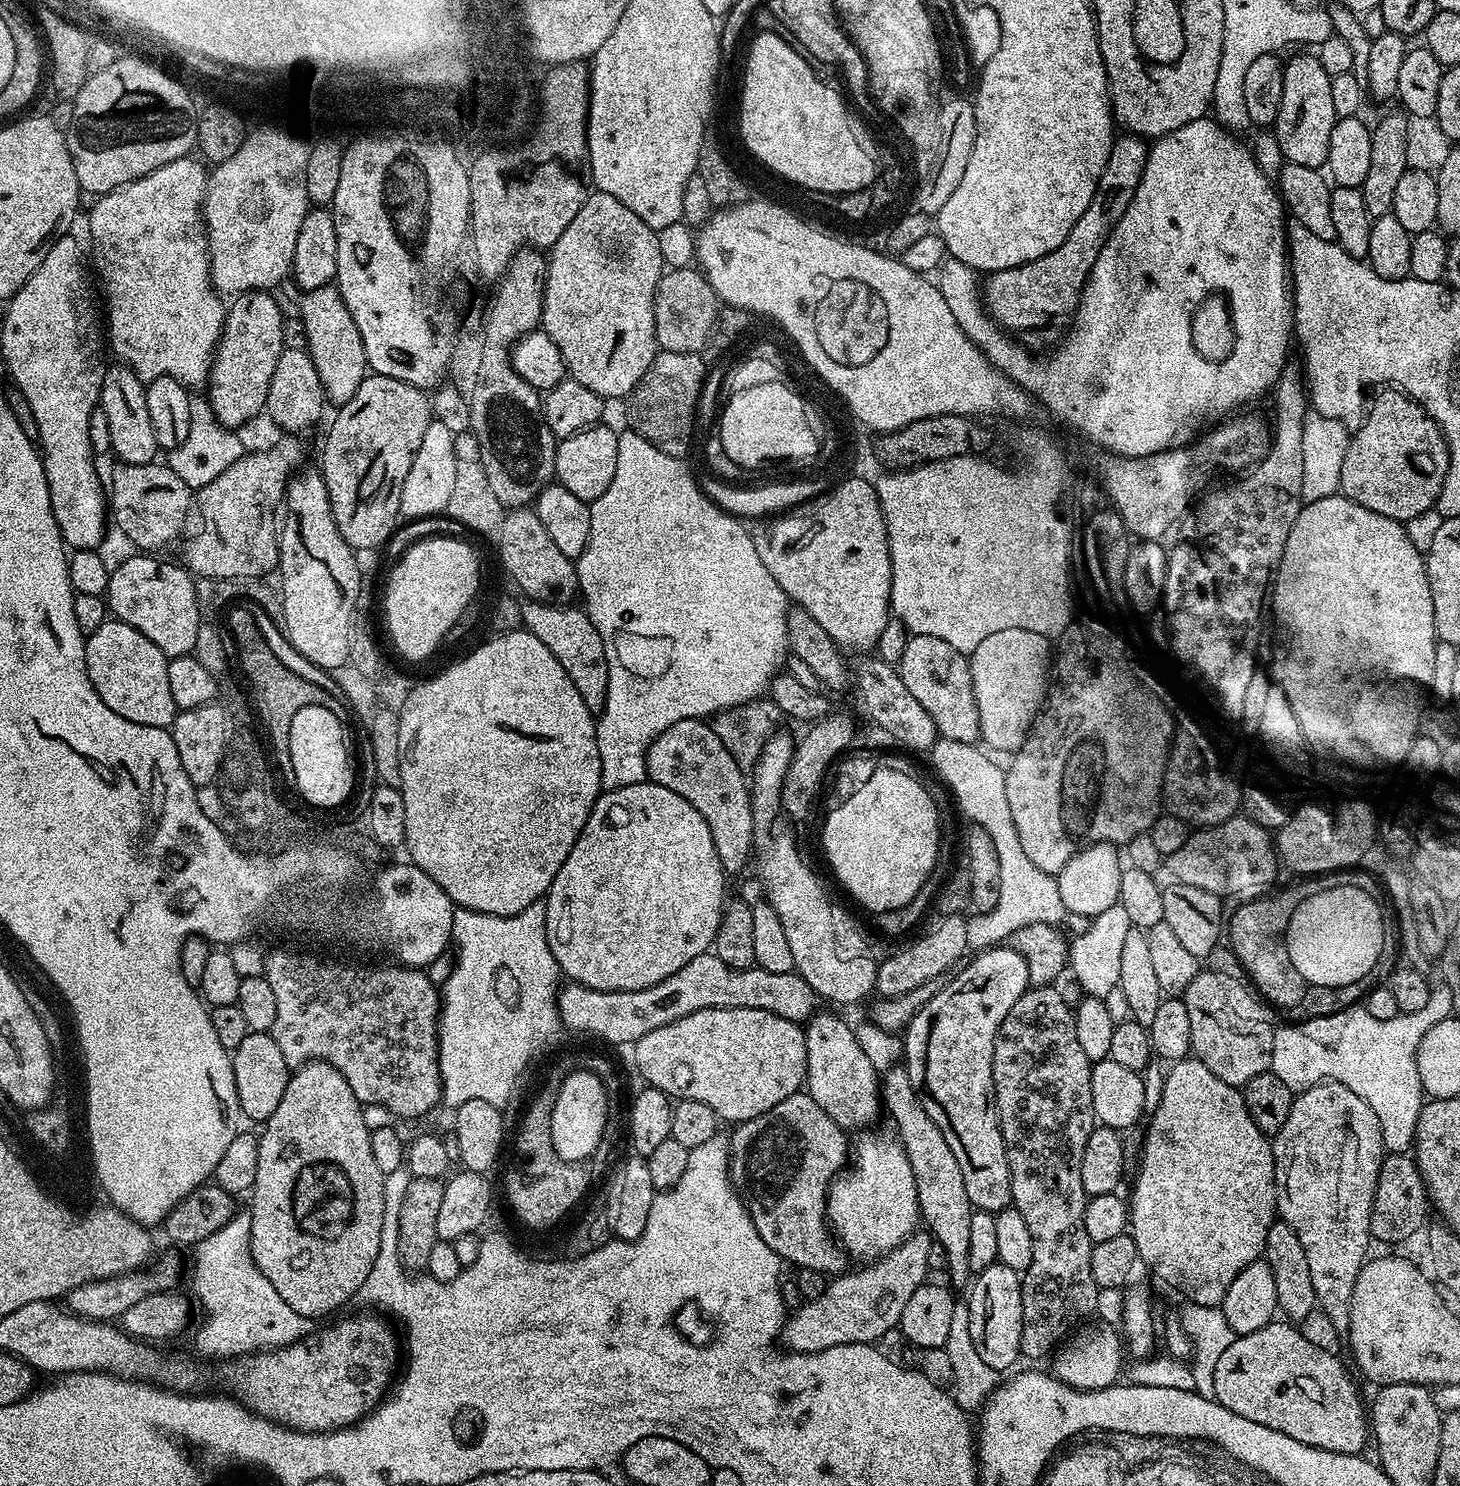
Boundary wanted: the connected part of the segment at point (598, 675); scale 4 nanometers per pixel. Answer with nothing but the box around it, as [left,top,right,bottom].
[521,600,608,714]

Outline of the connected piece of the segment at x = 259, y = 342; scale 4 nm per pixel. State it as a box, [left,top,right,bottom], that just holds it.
[206,290,286,430]

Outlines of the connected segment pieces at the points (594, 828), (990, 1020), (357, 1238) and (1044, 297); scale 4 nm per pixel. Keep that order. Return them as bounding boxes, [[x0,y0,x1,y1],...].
[[544,782,726,992],[902,946,1030,1214],[246,1060,386,1322],[982,134,1149,349]]

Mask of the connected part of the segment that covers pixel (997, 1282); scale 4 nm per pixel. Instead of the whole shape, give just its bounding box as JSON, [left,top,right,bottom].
[966,1263,1022,1374]

